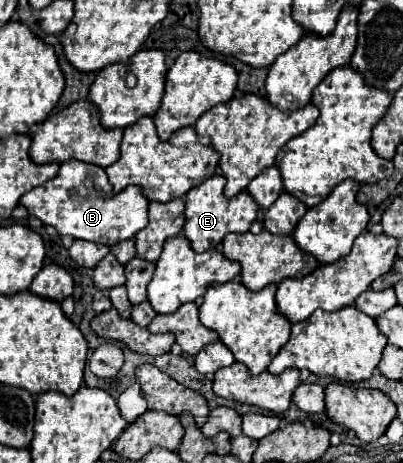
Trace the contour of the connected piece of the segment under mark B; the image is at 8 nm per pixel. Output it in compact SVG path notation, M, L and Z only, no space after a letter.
M67 161L61 163L57 177L25 193L19 205L23 205L31 215L41 219L43 225L55 227L59 235L71 235L73 239L93 241L111 247L119 241L133 239L137 231L147 225L149 201L145 201L141 189L137 189L135 185L129 185L129 189L123 189L113 197L109 195L111 185L103 169L81 161Z

